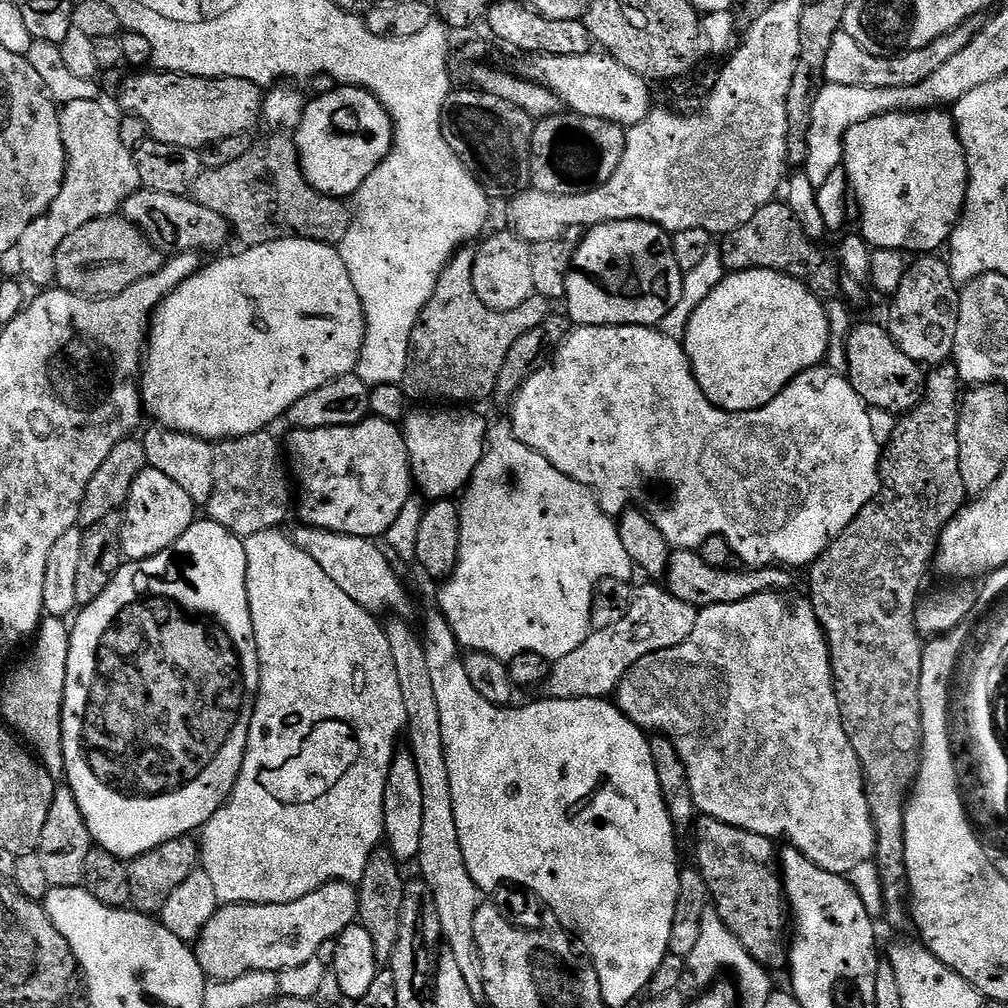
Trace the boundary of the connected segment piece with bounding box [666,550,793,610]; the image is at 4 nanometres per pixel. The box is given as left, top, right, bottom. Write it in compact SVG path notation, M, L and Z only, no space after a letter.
M676 550L668 558L666 587L671 596L678 598L678 602L686 602L699 610L710 606L718 606L719 604L742 602L759 592L774 591L783 593L784 588L791 586L792 576L793 573L789 569L779 566L742 572L731 572L726 568L711 568L706 566L706 562L702 562L699 551Z

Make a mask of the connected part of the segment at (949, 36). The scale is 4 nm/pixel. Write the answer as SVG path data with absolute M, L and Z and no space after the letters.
M979 19L967 20L965 24L942 34L942 38L930 42L930 46L900 52L897 56L870 54L870 50L858 46L858 42L854 42L854 38L850 38L848 32L841 30L834 34L834 42L830 42L830 50L826 54L824 80L838 86L862 86L863 88L918 86L918 82L926 82L926 78L930 78L930 74L934 74L940 67L946 66L946 62L950 62L950 58L954 58L954 54L966 50L966 46L970 46L972 39L980 33L981 27Z

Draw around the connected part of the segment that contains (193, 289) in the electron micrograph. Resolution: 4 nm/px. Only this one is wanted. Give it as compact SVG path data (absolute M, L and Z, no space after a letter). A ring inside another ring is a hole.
M279 240L269 244L254 244L245 247L237 256L224 256L213 264L205 263L186 282L182 282L156 307L152 314L146 355L138 381L140 386L140 402L145 413L153 416L155 423L161 428L169 428L175 432L185 432L209 442L219 442L242 438L255 432L271 429L276 419L287 417L290 406L298 402L298 398L306 398L306 394L314 394L326 382L334 382L343 376L353 375L356 364L362 354L364 341L364 311L358 298L358 290L354 290L354 282L350 282L350 274L346 270L346 262L342 262L339 247L313 240Z

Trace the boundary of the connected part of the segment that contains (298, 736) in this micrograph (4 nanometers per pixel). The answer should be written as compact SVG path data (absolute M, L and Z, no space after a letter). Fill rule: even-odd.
M273 530L254 534L252 537L244 540L244 549L246 550L246 594L248 595L248 605L250 606L250 618L254 626L254 638L258 646L258 662L260 663L260 692L256 696L256 704L252 707L252 721L250 722L250 734L246 742L246 754L242 762L242 770L238 774L238 778L234 782L234 790L229 794L228 801L221 806L216 813L208 819L208 823L202 829L202 835L199 837L198 844L200 847L200 860L202 861L202 870L206 874L210 874L210 882L214 882L214 894L217 901L221 905L225 904L285 904L286 902L294 902L298 898L306 898L306 894L310 894L314 890L318 890L324 884L330 884L333 880L342 880L345 884L353 886L359 885L362 878L362 870L366 870L366 862L370 862L370 854L375 848L381 847L382 837L384 835L384 795L386 794L386 774L390 774L390 766L392 760L397 754L398 745L401 743L402 737L405 735L408 723L406 722L406 705L402 702L402 690L398 690L398 674L394 674L394 662L390 658L390 642L386 642L386 634L384 633L381 621L373 613L366 611L362 606L358 606L358 602L354 602L354 598L350 598L350 594L346 594L343 590L338 590L338 586L334 586L334 582L330 582L330 577L326 575L326 570L322 570L322 566L318 566L318 562L314 562L314 558L310 558L310 554L303 552L297 544L287 535L282 534L283 531Z

